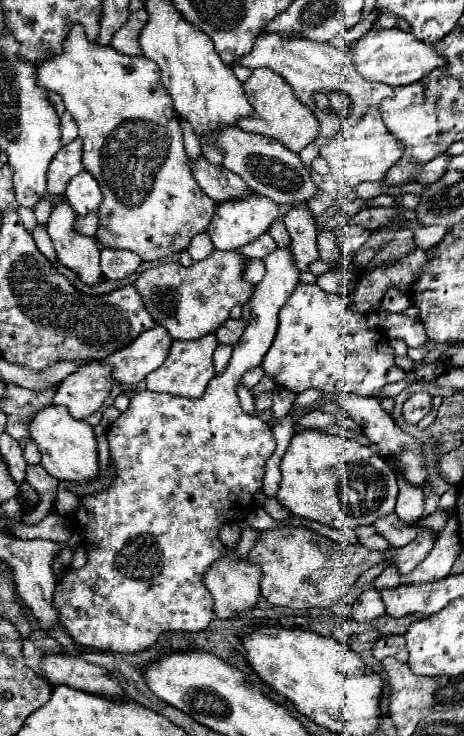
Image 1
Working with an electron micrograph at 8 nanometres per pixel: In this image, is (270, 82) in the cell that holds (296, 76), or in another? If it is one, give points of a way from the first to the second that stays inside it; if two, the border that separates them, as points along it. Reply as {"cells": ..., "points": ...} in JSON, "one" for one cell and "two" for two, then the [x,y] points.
{"cells":"two","points":[[252,69],[268,68],[283,78],[287,84],[290,84],[295,96],[305,106],[311,108],[313,114],[317,117],[320,124],[319,136]]}

